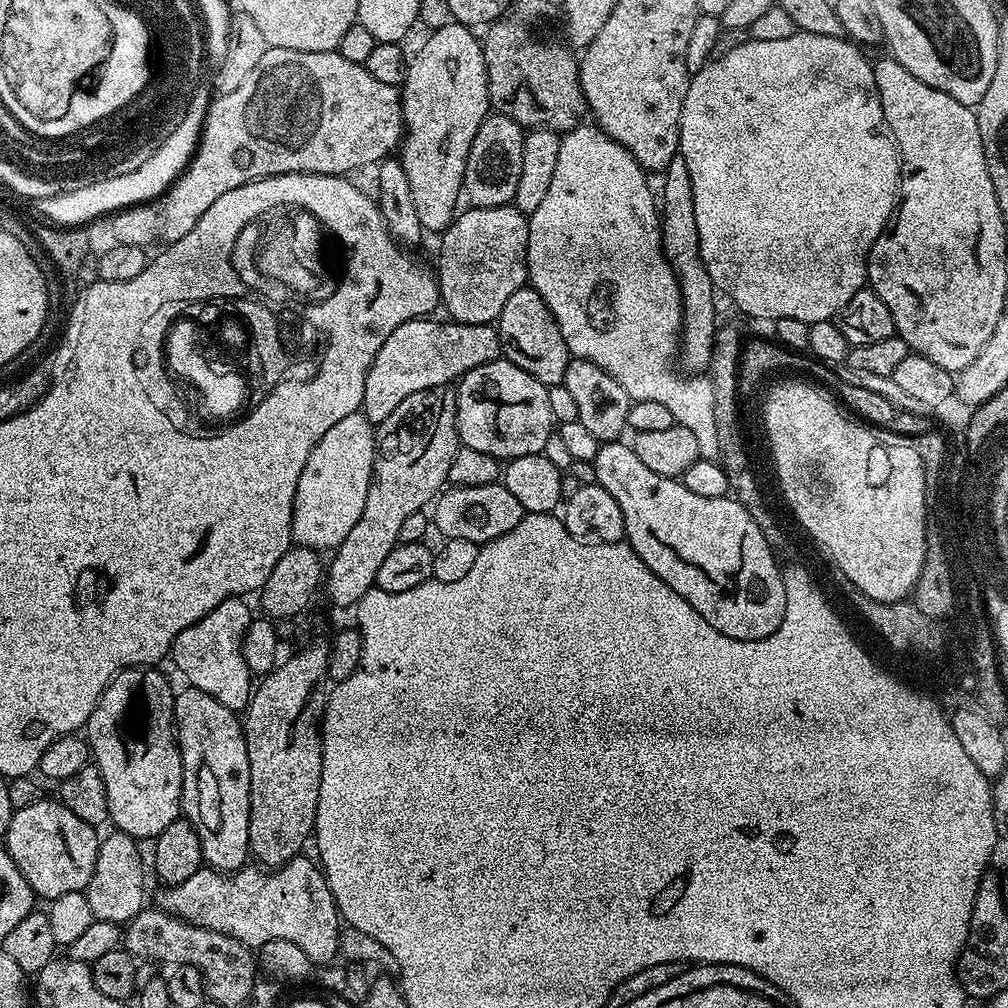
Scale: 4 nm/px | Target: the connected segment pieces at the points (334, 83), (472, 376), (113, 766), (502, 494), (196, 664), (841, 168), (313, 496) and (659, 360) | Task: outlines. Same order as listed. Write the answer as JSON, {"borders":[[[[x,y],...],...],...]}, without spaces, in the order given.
{"borders":[[[[271,48],[262,54],[258,66],[246,74],[238,90],[230,90],[225,96],[217,95],[205,114],[199,144],[187,167],[169,185],[163,194],[139,204],[154,216],[154,234],[146,242],[135,242],[142,249],[158,248],[172,244],[178,238],[186,238],[198,218],[226,190],[234,190],[251,180],[263,176],[277,176],[287,172],[313,172],[327,176],[353,174],[367,164],[375,165],[397,151],[402,139],[400,114],[400,88],[394,84],[378,82],[374,74],[342,58],[339,50],[322,53],[304,53],[302,50]]],[[[501,358],[470,369],[462,375],[457,386],[454,394],[456,433],[463,447],[490,454],[499,460],[543,453],[555,421],[547,385]]],[[[133,666],[118,672],[116,677],[108,683],[107,690],[100,695],[98,706],[90,714],[86,725],[86,739],[90,749],[91,759],[102,774],[102,782],[106,782],[106,802],[108,803],[108,820],[111,827],[117,832],[125,832],[127,836],[134,837],[137,842],[151,841],[153,838],[160,836],[170,822],[174,822],[181,815],[182,805],[180,795],[184,785],[184,771],[182,770],[182,758],[180,749],[176,746],[176,737],[174,735],[174,721],[172,719],[172,701],[174,699],[173,689],[168,689],[168,680],[160,673],[161,669],[156,666]]],[[[503,483],[487,484],[486,486],[466,486],[457,488],[448,486],[441,491],[434,501],[434,528],[444,538],[466,538],[478,545],[514,530],[518,522],[526,515],[524,507],[504,488]]],[[[238,596],[218,602],[210,614],[198,618],[198,622],[186,626],[172,639],[170,653],[170,660],[176,663],[177,670],[188,679],[185,681],[191,687],[202,690],[202,694],[210,694],[210,698],[218,698],[222,706],[237,714],[248,707],[254,691],[254,677],[240,653],[242,638],[254,619],[248,602]]],[[[798,30],[798,31],[796,31],[796,32],[795,32],[795,34],[793,34],[793,35],[792,35],[792,36],[791,36],[791,37],[790,37],[790,38],[782,38],[782,39],[781,39],[781,40],[777,40],[777,41],[775,41],[775,42],[758,42],[758,41],[757,41],[757,40],[753,40],[753,39],[751,39],[751,40],[750,40],[750,41],[749,41],[749,43],[748,43],[748,44],[746,44],[746,45],[742,45],[742,46],[738,46],[738,48],[737,48],[737,49],[734,49],[734,50],[730,50],[730,52],[729,52],[729,53],[726,53],[726,55],[725,55],[725,56],[716,56],[716,57],[715,57],[715,58],[713,58],[713,59],[711,59],[711,60],[709,60],[709,61],[708,61],[708,63],[707,63],[707,64],[704,64],[704,65],[703,65],[703,66],[702,66],[702,70],[698,70],[698,71],[697,71],[697,72],[693,72],[693,73],[691,73],[691,76],[690,76],[690,79],[689,79],[689,81],[688,81],[688,89],[687,89],[687,90],[686,90],[686,102],[682,102],[682,118],[681,118],[681,119],[680,119],[680,151],[679,151],[679,153],[678,153],[678,154],[679,154],[679,155],[680,155],[680,157],[681,157],[681,158],[683,158],[683,159],[684,159],[684,161],[685,161],[685,162],[686,162],[686,170],[690,170],[690,186],[691,186],[691,187],[692,187],[692,189],[693,189],[693,190],[694,190],[694,218],[695,218],[695,219],[696,219],[696,221],[698,221],[698,242],[699,242],[699,243],[700,243],[700,257],[701,257],[701,258],[702,258],[702,262],[703,262],[703,263],[704,263],[704,265],[705,265],[705,266],[706,266],[706,270],[707,270],[707,271],[708,271],[708,273],[709,273],[709,274],[710,274],[710,278],[711,278],[711,279],[712,279],[712,283],[713,283],[713,285],[715,285],[715,287],[716,287],[716,288],[717,288],[717,289],[719,289],[719,291],[720,291],[720,292],[721,292],[721,293],[723,293],[723,295],[724,295],[724,292],[725,292],[725,294],[726,294],[726,295],[728,295],[728,296],[729,296],[729,298],[730,298],[730,299],[732,299],[732,300],[733,300],[733,302],[734,302],[734,303],[736,303],[736,304],[737,304],[737,306],[738,306],[738,307],[740,307],[740,308],[741,308],[741,310],[742,310],[742,311],[744,311],[744,312],[745,312],[745,314],[746,314],[746,315],[748,315],[748,316],[753,316],[753,318],[754,318],[754,319],[756,319],[756,320],[768,320],[768,322],[775,322],[775,321],[776,321],[776,319],[777,319],[777,318],[778,318],[778,317],[779,317],[779,316],[781,316],[781,317],[782,317],[782,318],[798,318],[798,322],[806,322],[806,323],[807,323],[807,324],[808,324],[808,325],[809,325],[809,324],[817,324],[817,323],[818,323],[818,322],[822,322],[822,321],[823,321],[823,320],[832,320],[832,319],[833,319],[833,318],[835,318],[835,317],[837,317],[837,316],[839,316],[839,315],[840,315],[840,311],[841,311],[841,310],[842,310],[842,306],[846,306],[846,302],[850,302],[850,298],[851,298],[851,297],[852,297],[852,295],[853,295],[853,294],[858,294],[858,290],[859,290],[859,289],[860,289],[860,288],[863,288],[863,287],[865,287],[865,284],[866,284],[866,281],[867,281],[867,279],[868,279],[868,255],[869,255],[869,254],[870,254],[870,250],[871,250],[871,249],[872,249],[872,247],[873,247],[873,246],[874,246],[874,242],[875,242],[875,241],[876,241],[876,240],[877,240],[877,238],[878,238],[878,237],[880,237],[880,235],[882,235],[882,234],[883,234],[883,232],[884,232],[884,229],[885,229],[885,228],[887,228],[887,227],[888,227],[888,225],[889,225],[889,223],[890,223],[890,221],[891,221],[891,219],[892,219],[892,213],[893,213],[893,212],[895,212],[895,211],[896,211],[896,209],[897,209],[897,207],[898,207],[898,197],[899,197],[899,195],[900,195],[900,152],[899,152],[899,151],[898,151],[898,149],[897,149],[897,148],[896,148],[896,142],[895,142],[895,140],[893,140],[893,139],[892,139],[892,137],[891,137],[891,135],[890,135],[890,133],[889,133],[889,131],[888,131],[888,125],[887,125],[887,124],[885,124],[885,123],[884,123],[884,115],[883,115],[883,114],[882,114],[882,102],[881,102],[881,101],[880,101],[880,95],[879,95],[879,94],[878,94],[878,86],[874,86],[874,70],[873,70],[873,69],[872,69],[872,65],[873,65],[873,61],[872,61],[872,60],[871,60],[871,59],[869,59],[869,60],[867,60],[867,58],[866,58],[866,57],[864,57],[864,56],[863,56],[863,54],[862,54],[862,53],[860,53],[860,52],[863,52],[863,51],[861,51],[861,49],[860,49],[860,48],[859,48],[859,47],[857,47],[857,45],[856,45],[856,44],[854,44],[854,43],[853,43],[853,42],[852,42],[852,40],[850,40],[850,39],[848,39],[848,38],[841,38],[841,37],[838,37],[838,36],[823,36],[823,35],[822,35],[822,34],[810,34],[810,33],[809,33],[809,32],[802,32],[802,31],[799,31],[799,30]]],[[[361,411],[334,423],[315,444],[303,467],[292,503],[291,534],[297,547],[334,550],[361,517],[372,481],[375,427]]],[[[581,122],[574,130],[563,133],[558,146],[558,162],[554,165],[554,174],[550,178],[546,198],[542,198],[538,210],[534,210],[528,216],[528,254],[526,257],[528,280],[533,290],[542,298],[542,302],[546,302],[546,306],[550,306],[550,314],[554,314],[554,322],[558,322],[558,330],[566,342],[569,353],[575,359],[589,360],[594,362],[594,366],[602,366],[602,370],[606,370],[606,374],[610,374],[610,378],[614,378],[614,382],[618,382],[618,386],[622,386],[622,390],[626,390],[626,394],[633,402],[645,400],[646,402],[664,403],[673,414],[675,423],[686,426],[686,430],[690,430],[690,434],[694,434],[694,439],[698,441],[700,459],[719,461],[718,422],[714,422],[714,386],[711,379],[704,374],[678,376],[672,369],[672,356],[674,360],[678,352],[680,330],[684,322],[684,303],[680,300],[680,284],[672,273],[668,259],[664,257],[658,196],[657,193],[656,196],[652,193],[647,178],[649,179],[646,169],[622,145],[611,140],[601,128],[588,122]]]]}

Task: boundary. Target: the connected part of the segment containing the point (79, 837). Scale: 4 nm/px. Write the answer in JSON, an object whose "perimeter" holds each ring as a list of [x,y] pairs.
{"perimeter":[[[41,798],[30,806],[22,806],[13,811],[8,833],[2,838],[3,847],[7,848],[10,858],[22,870],[26,882],[30,882],[32,891],[41,901],[51,902],[62,898],[62,894],[84,892],[90,878],[94,874],[94,862],[98,858],[101,837],[96,836],[97,829],[93,825],[82,822],[78,814],[70,814],[70,810],[59,799]]]}

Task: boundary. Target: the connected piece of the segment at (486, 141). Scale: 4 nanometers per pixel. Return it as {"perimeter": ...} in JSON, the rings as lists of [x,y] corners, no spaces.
{"perimeter":[[[489,114],[484,117],[474,142],[470,142],[470,154],[466,158],[463,195],[474,208],[489,208],[512,204],[516,199],[518,178],[522,174],[522,146],[526,132],[514,118]]]}

